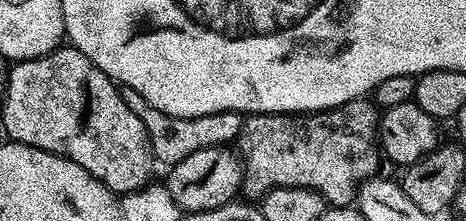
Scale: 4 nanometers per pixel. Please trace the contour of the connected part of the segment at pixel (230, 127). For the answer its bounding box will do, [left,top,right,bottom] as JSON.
[119,87,244,165]

